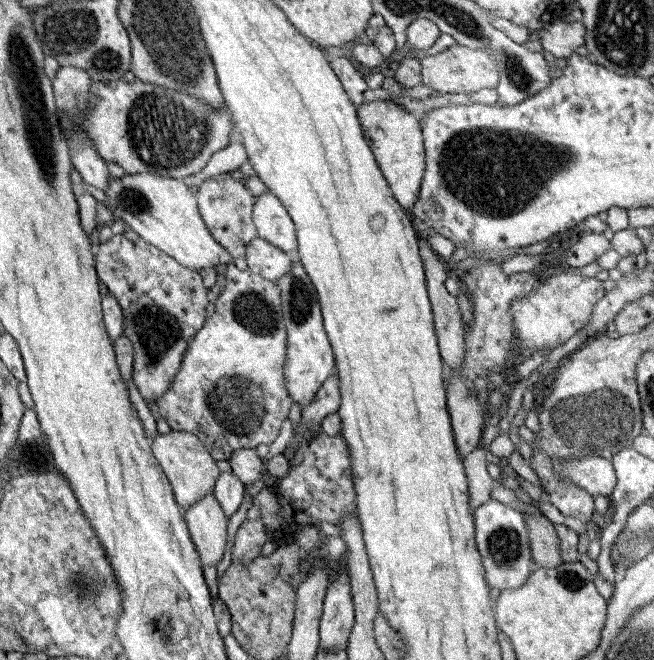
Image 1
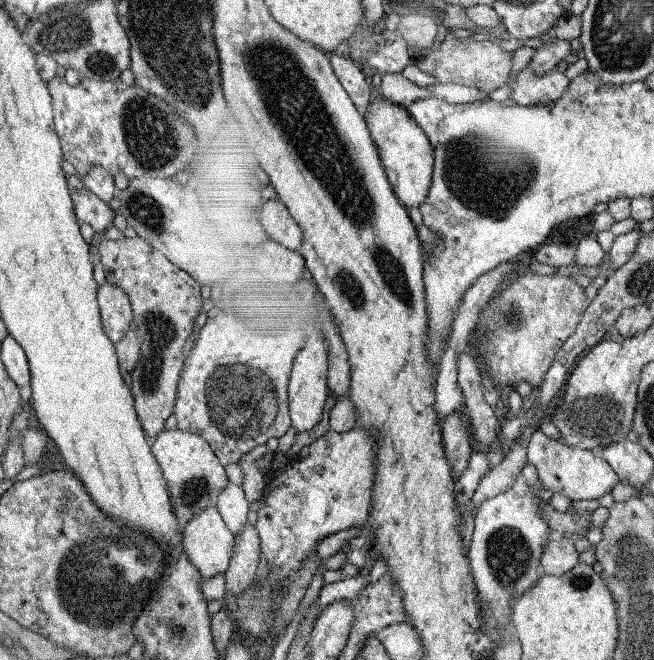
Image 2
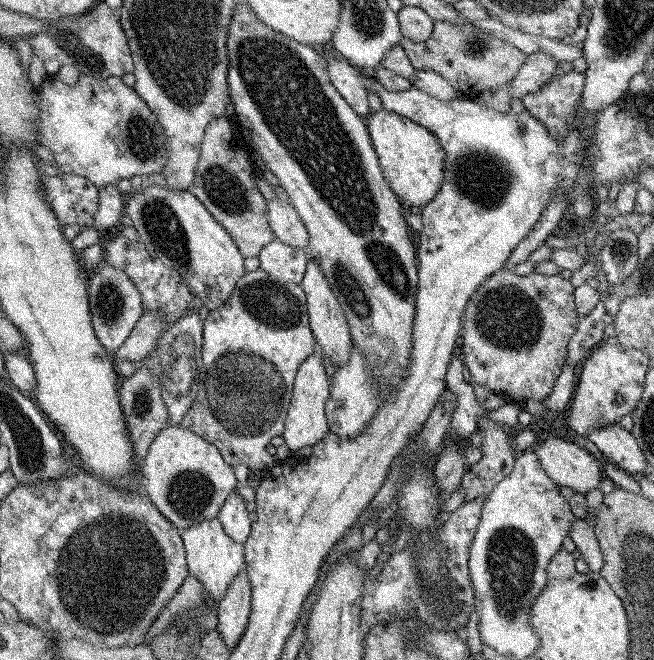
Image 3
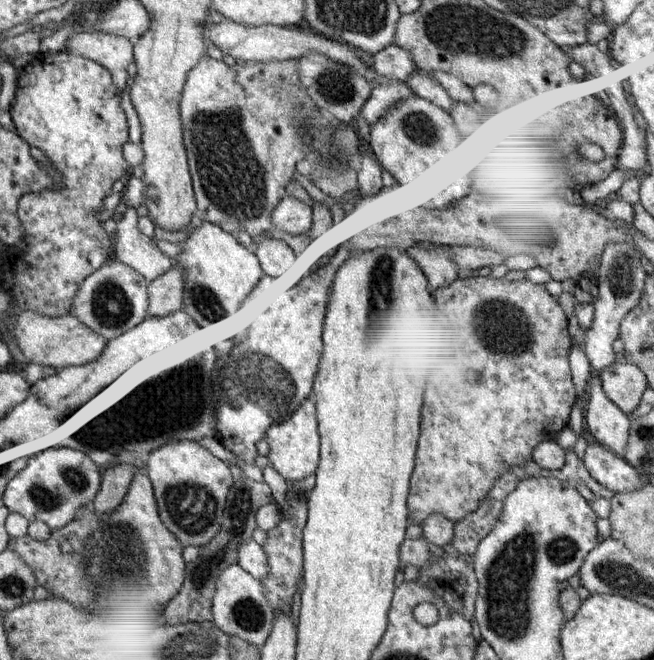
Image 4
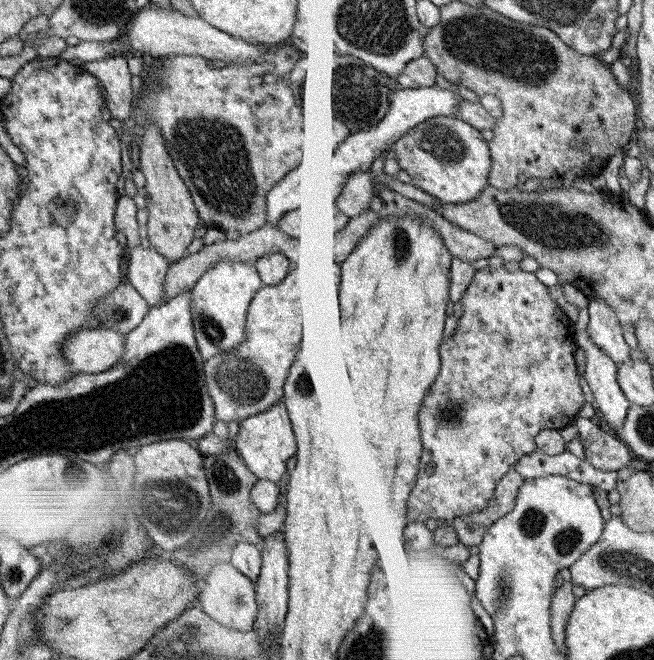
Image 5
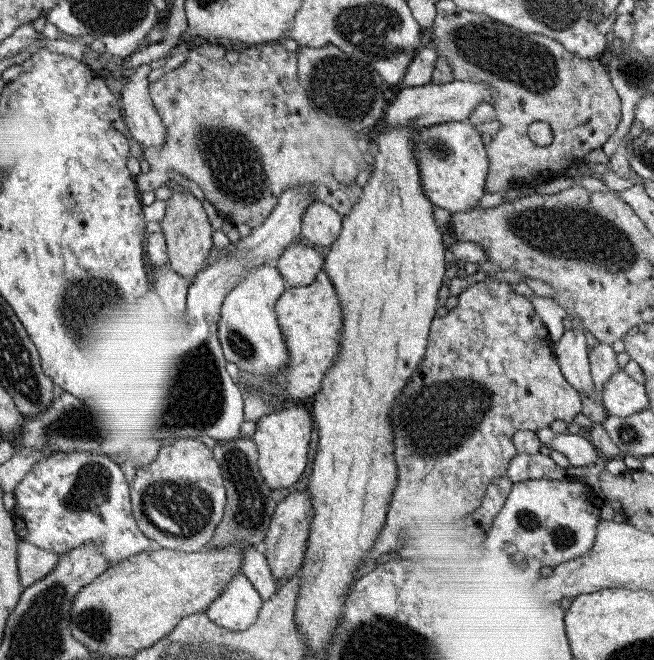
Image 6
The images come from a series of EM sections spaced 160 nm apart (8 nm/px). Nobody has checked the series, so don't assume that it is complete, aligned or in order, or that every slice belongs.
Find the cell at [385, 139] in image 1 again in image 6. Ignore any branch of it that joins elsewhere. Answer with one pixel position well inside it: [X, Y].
[452, 161]

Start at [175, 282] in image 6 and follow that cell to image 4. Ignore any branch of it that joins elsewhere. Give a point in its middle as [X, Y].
[132, 248]

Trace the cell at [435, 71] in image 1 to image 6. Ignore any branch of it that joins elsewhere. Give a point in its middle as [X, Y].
[533, 78]

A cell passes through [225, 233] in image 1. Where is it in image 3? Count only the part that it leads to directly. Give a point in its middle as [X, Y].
[224, 184]

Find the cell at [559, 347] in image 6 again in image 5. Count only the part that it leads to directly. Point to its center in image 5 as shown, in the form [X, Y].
[602, 375]

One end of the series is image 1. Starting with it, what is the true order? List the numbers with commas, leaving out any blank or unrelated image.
1, 2, 3, 4, 5, 6

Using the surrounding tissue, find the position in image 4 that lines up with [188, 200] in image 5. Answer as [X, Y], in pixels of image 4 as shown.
[195, 192]

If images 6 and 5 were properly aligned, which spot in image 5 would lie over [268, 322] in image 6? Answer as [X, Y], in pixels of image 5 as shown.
[252, 324]

